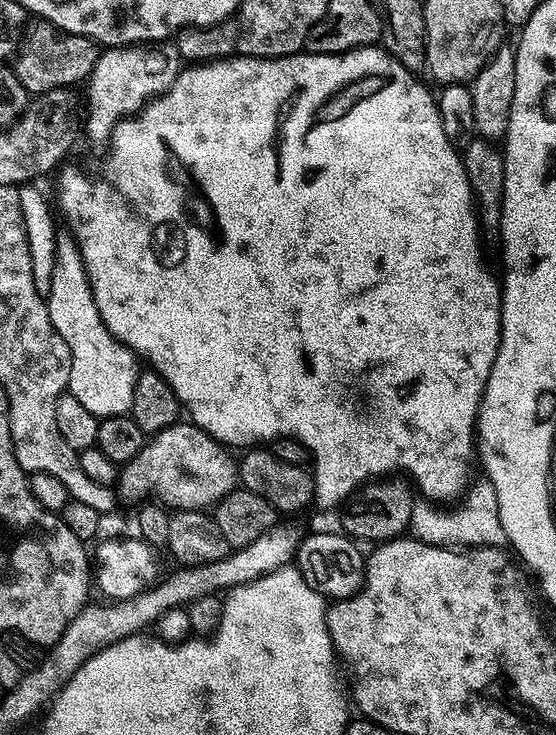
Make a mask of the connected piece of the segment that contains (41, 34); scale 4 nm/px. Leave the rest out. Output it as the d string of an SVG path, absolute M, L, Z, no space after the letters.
M32 18L25 23L15 41L14 59L10 67L28 93L52 92L55 88L68 88L71 84L83 85L94 70L94 62L98 62L100 54L101 49L96 41L70 34L49 20Z

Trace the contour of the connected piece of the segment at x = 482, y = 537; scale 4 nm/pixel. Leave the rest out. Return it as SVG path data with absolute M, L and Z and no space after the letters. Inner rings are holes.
M484 482L467 493L468 504L458 512L435 512L428 502L416 502L412 506L410 532L415 539L424 544L441 546L469 546L502 548L508 544L506 530L502 528L501 512L498 506L497 492L491 484ZM424 503L424 504L420 504ZM432 507L432 508L431 508Z

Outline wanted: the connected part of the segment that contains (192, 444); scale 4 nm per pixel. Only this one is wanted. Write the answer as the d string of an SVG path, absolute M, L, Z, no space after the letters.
M177 422L171 424L166 430L155 433L145 443L144 449L128 464L123 465L118 481L118 492L121 497L128 500L143 501L153 492L157 501L163 502L169 509L186 511L212 510L216 503L226 494L230 494L238 487L240 470L237 457L225 445L210 434L202 431L197 424L191 422Z

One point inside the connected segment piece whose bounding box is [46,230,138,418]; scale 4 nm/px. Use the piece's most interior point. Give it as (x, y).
(103, 372)

